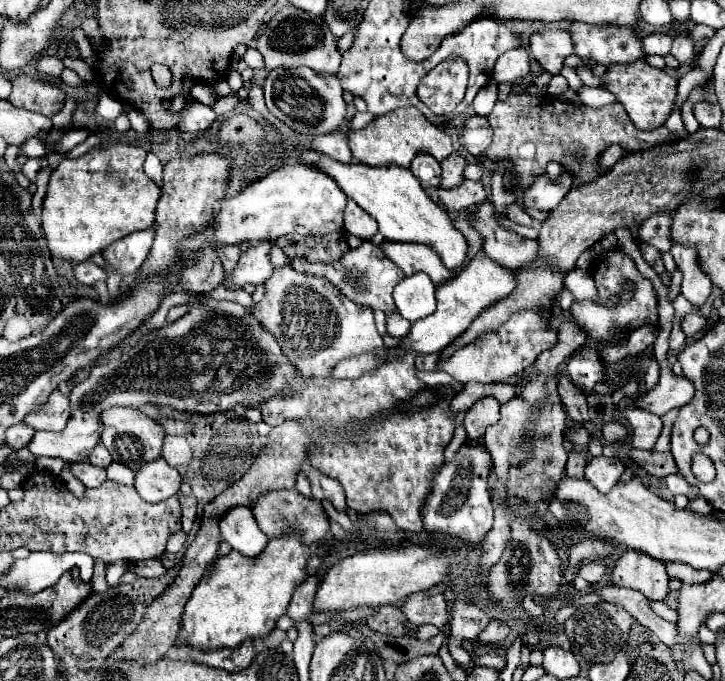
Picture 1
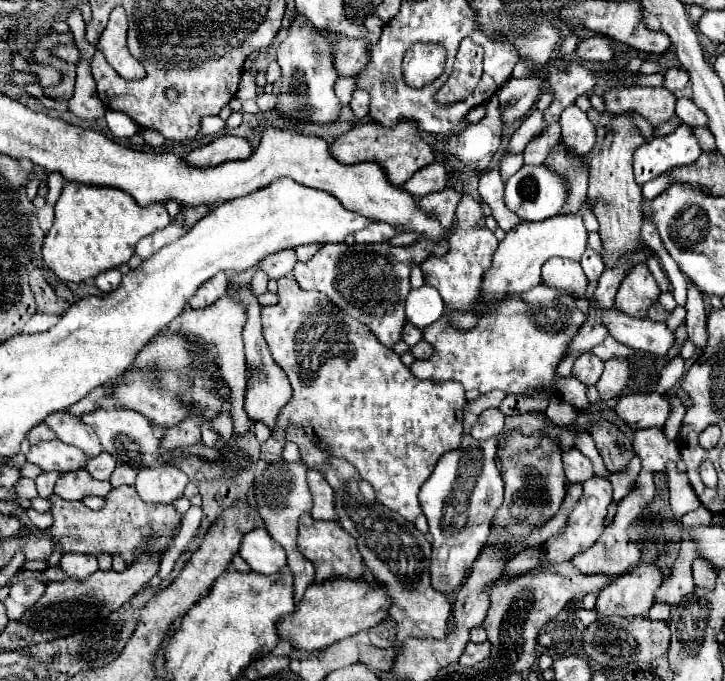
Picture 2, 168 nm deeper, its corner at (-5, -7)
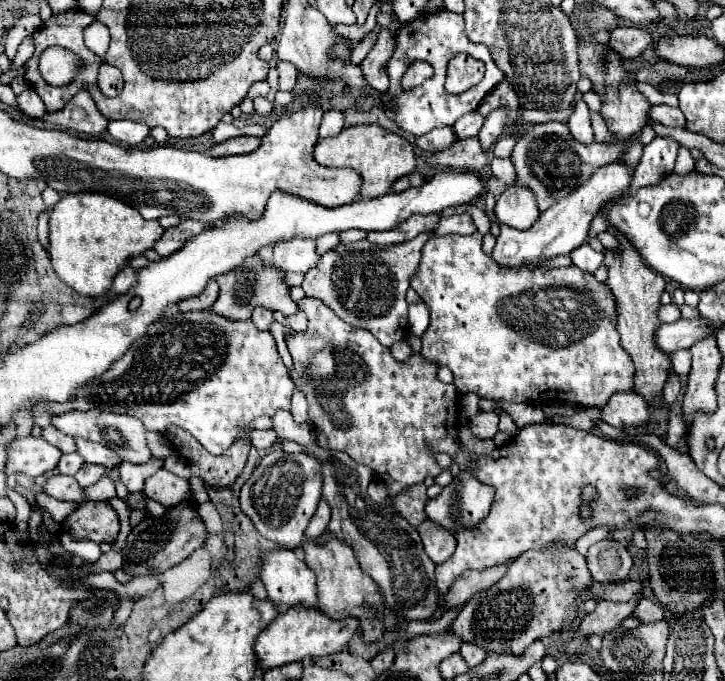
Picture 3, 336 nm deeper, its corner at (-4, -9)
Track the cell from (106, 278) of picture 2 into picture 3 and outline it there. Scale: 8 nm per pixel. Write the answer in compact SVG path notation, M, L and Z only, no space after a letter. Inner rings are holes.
M125 266L125 268L115 276L111 290L113 290L115 294L125 294L133 284L135 284L135 270L129 268L129 266Z

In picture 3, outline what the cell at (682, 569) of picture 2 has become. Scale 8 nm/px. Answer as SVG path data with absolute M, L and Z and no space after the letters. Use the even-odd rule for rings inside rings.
M643 598L635 612L633 612L641 622L657 622L657 620L665 620L665 608L661 604L657 604L655 600Z

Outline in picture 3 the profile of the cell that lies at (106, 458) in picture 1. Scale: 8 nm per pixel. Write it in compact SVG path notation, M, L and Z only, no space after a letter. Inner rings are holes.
M83 464L81 470L75 474L75 480L77 480L83 488L87 488L87 486L95 484L99 478L103 478L105 472L107 472L107 468L101 466L101 464Z

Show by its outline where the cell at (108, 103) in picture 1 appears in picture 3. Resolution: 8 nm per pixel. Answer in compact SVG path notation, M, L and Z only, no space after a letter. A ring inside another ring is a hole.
M111 120L107 132L121 144L127 146L137 146L143 142L143 138L149 134L149 128L145 124L135 124L135 122L125 122L125 120Z

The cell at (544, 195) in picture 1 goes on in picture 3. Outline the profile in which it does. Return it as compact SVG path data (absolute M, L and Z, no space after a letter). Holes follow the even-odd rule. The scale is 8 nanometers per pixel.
M513 184L499 196L495 206L495 216L501 224L527 230L537 222L541 210L537 208L537 200L531 188Z

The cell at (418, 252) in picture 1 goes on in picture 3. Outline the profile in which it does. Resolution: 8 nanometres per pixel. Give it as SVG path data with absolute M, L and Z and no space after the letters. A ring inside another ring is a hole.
M475 232L471 236L433 236L427 240L423 246L423 258L417 274L411 280L411 288L431 304L431 324L427 332L421 336L423 340L423 350L421 356L427 362L435 362L437 366L447 366L453 372L453 384L459 388L461 394L475 392L479 398L489 398L489 400L509 400L509 402L537 402L537 404L547 404L547 402L569 402L569 404L581 404L585 408L603 408L607 400L617 394L617 392L627 392L633 390L633 376L635 376L635 366L631 356L619 346L619 334L615 332L615 302L611 292L607 292L607 284L601 284L593 278L593 274L587 274L575 266L569 268L549 268L549 270L539 270L539 268L519 268L519 270L509 270L509 268L499 268L489 254L483 252L483 234Z

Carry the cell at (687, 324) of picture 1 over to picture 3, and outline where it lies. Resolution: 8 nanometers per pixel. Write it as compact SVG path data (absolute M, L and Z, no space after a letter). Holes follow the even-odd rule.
M679 350L679 352L671 354L671 364L673 364L673 370L677 374L687 376L689 368L691 368L691 354L687 350Z

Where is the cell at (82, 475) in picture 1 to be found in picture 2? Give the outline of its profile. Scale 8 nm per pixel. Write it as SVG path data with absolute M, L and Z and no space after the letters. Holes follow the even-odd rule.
M84 468L74 472L64 472L54 484L54 494L58 494L64 500L84 500L86 496L106 496L110 490L112 490L110 482L94 480Z

